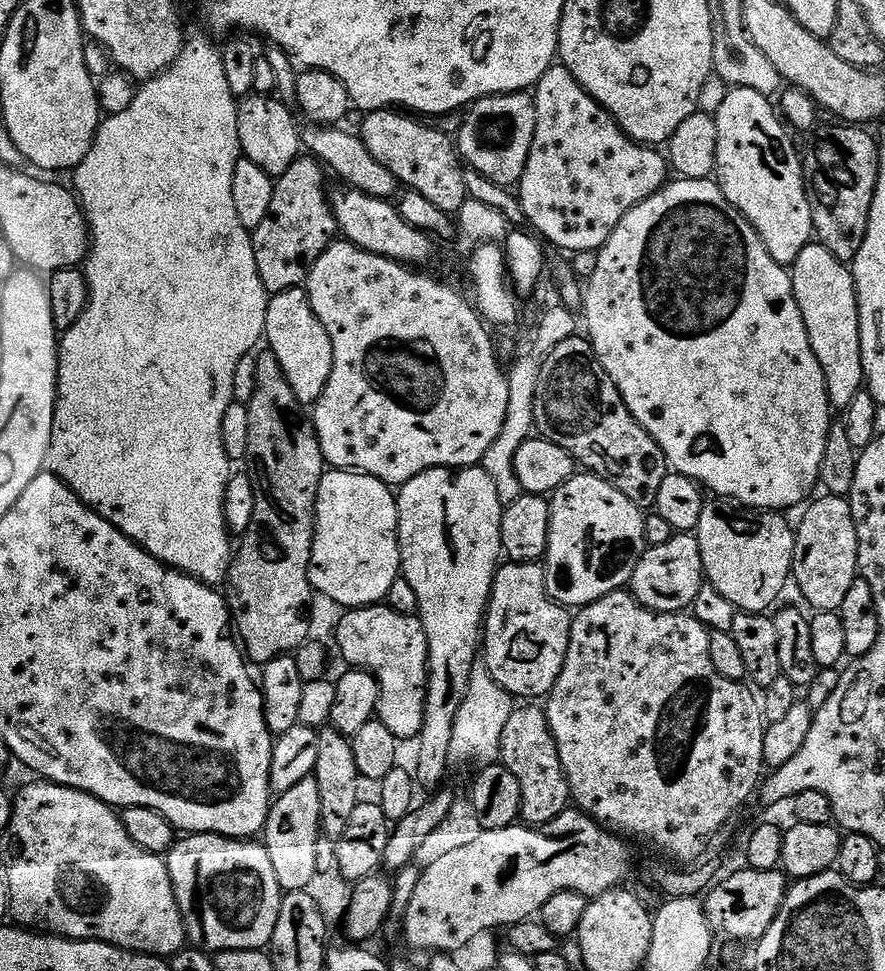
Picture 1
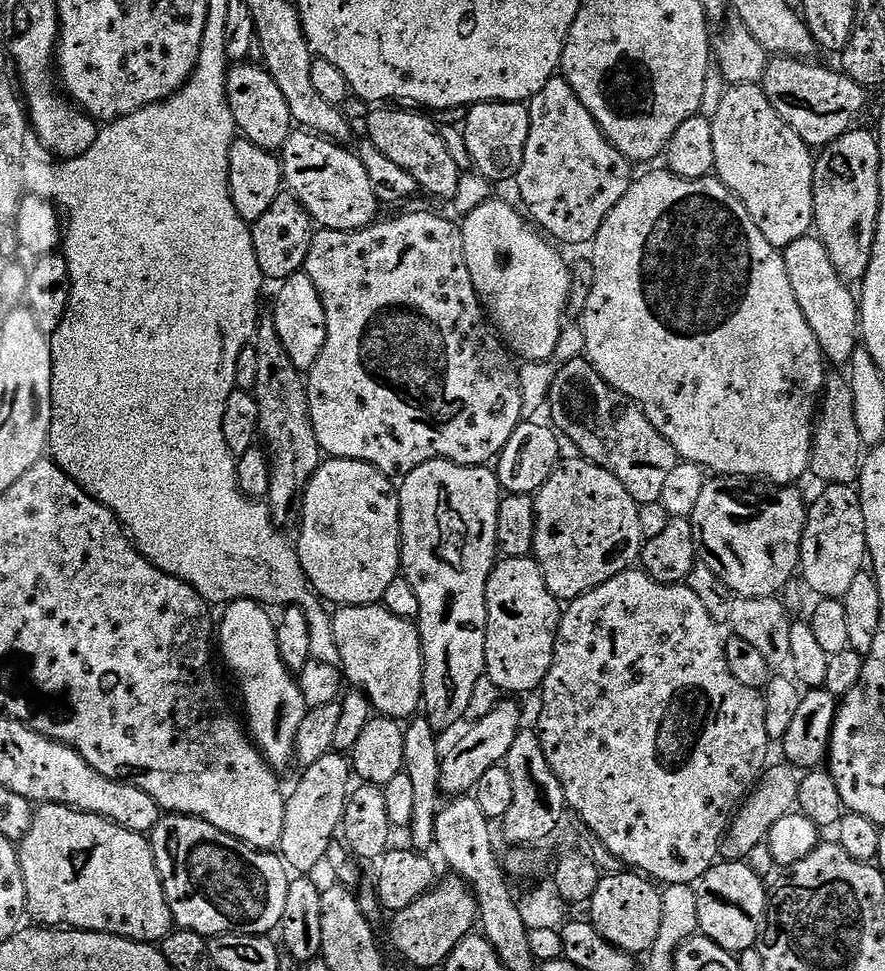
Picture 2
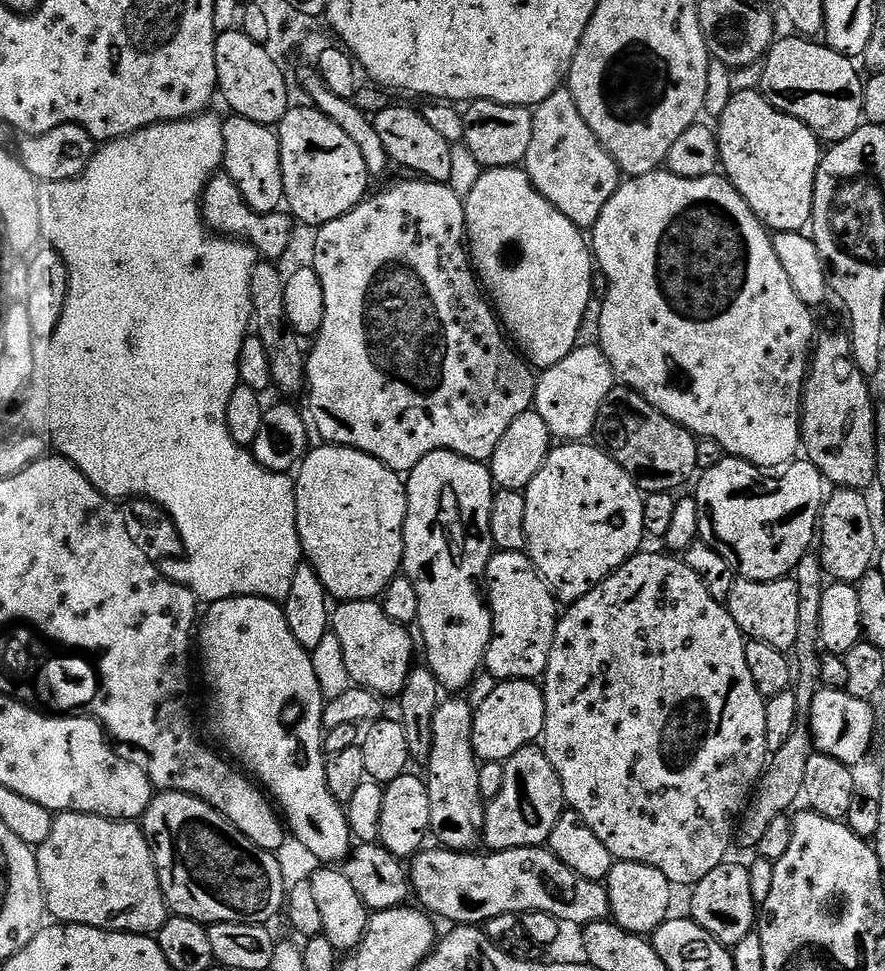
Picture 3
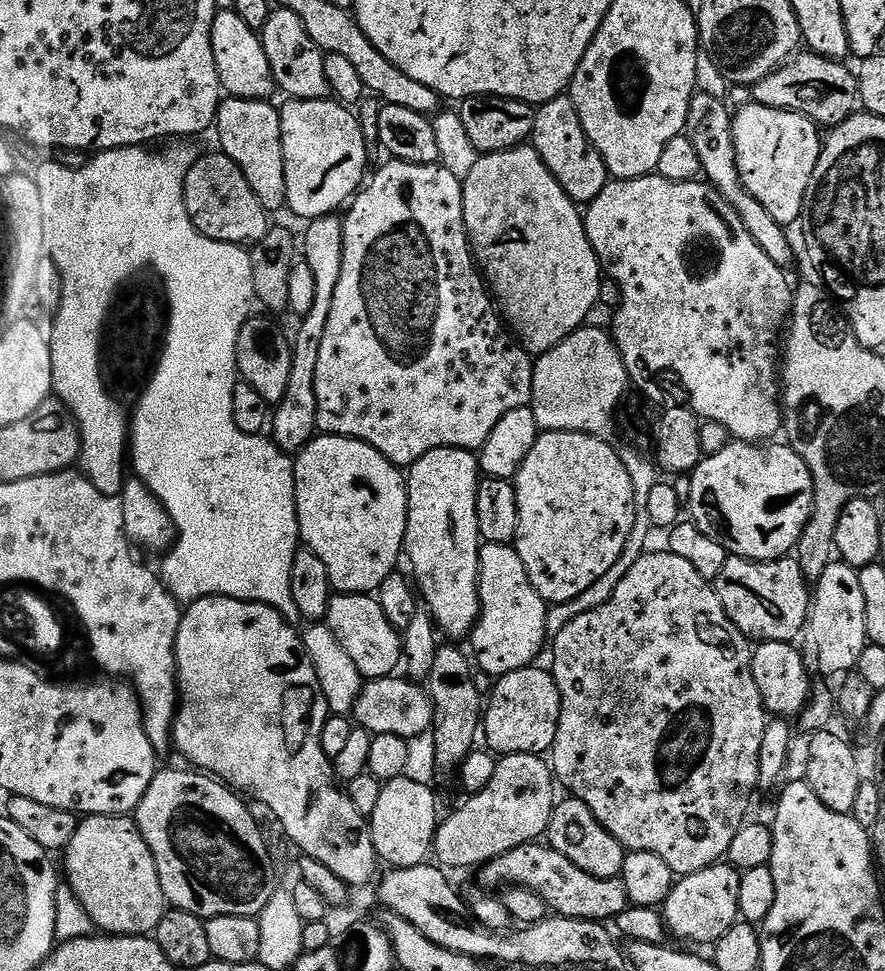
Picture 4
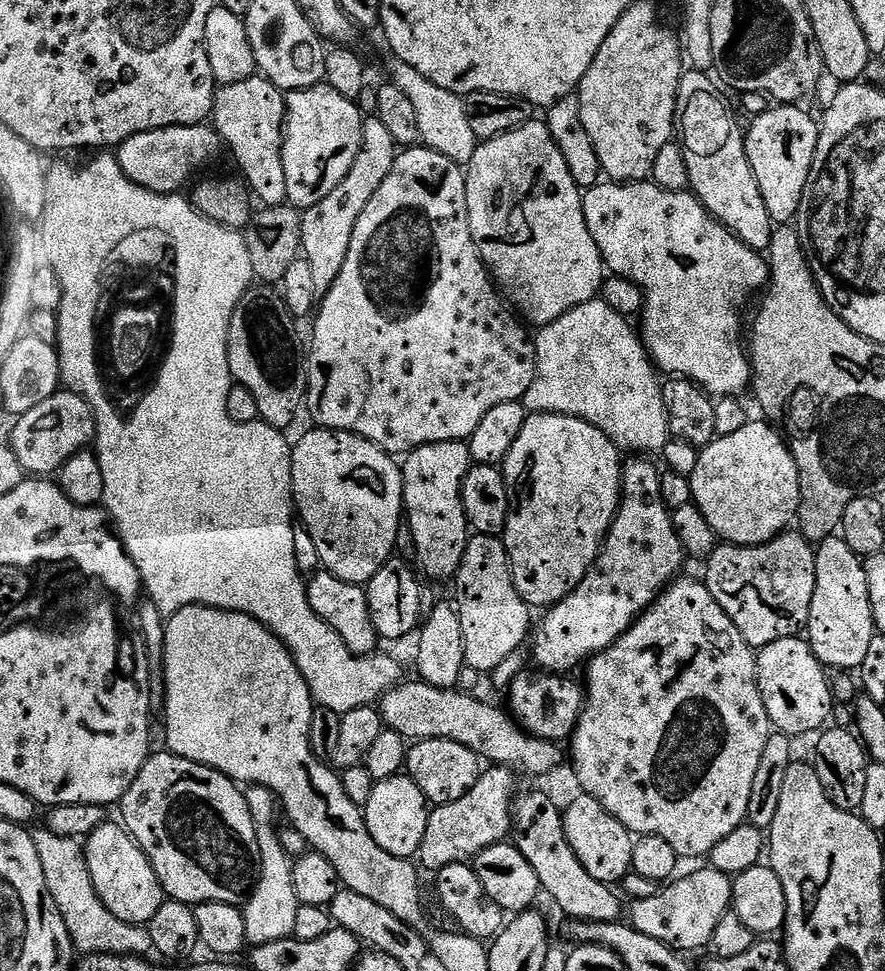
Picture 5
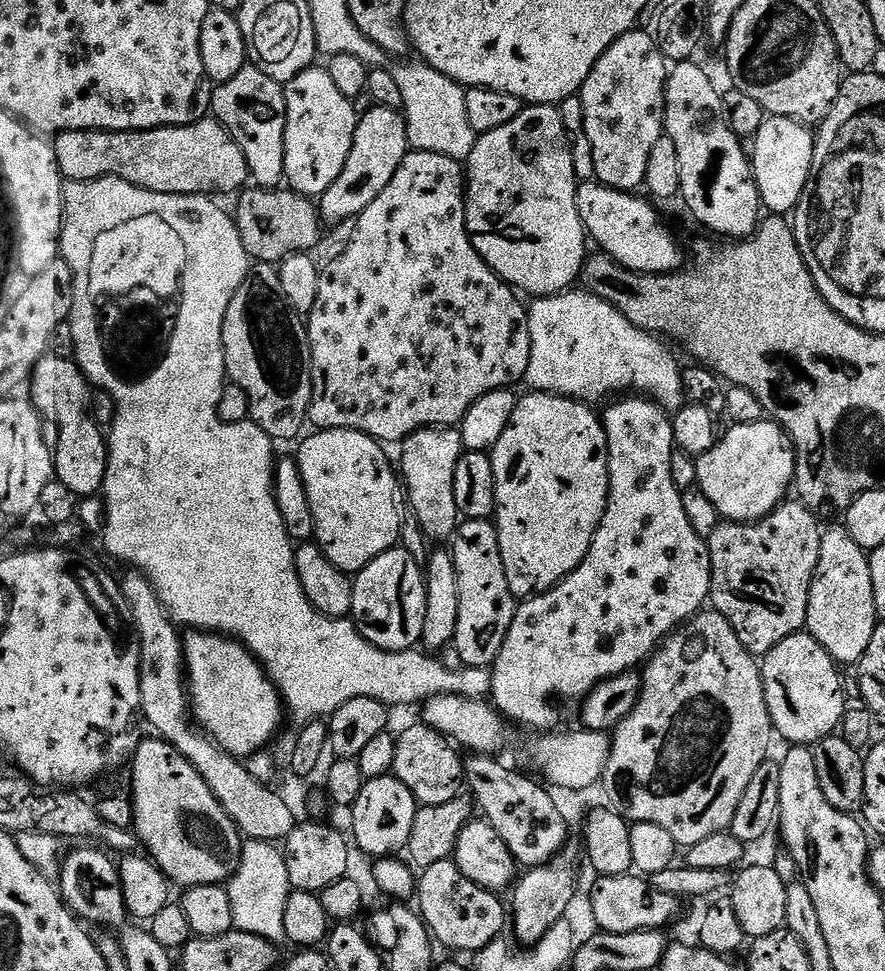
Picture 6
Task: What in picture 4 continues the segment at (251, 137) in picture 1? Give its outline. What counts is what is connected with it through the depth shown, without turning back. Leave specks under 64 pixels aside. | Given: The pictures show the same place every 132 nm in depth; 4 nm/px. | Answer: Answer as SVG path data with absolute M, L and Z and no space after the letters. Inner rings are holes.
M217 11L212 23L212 49L221 89L229 97L237 100L268 100L271 92L277 91L261 33L251 29L237 12Z

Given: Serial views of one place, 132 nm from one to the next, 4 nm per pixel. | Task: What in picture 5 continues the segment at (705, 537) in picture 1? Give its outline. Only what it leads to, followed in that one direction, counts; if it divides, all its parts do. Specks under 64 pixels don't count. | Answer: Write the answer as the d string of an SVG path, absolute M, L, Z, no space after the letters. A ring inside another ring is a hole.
M749 422L746 426L742 426L742 430L738 430L734 434L717 436L711 444L707 444L705 448L699 449L697 456L700 457L697 458L692 472L690 471L693 501L698 506L698 510L702 510L702 514L706 514L706 522L710 522L710 526L714 526L717 537L729 544L747 544L751 546L753 544L770 542L775 536L781 535L793 527L794 521L797 519L800 511L800 471L796 465L795 458L792 457L791 447L786 443L785 437L771 423L763 423L756 424L756 422Z

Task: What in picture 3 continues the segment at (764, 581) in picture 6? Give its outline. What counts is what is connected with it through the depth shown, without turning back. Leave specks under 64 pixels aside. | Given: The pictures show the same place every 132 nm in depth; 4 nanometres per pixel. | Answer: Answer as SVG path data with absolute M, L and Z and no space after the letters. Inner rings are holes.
M785 578L770 582L737 579L726 602L728 613L748 640L766 642L782 653L787 653L798 638L798 586L795 579Z

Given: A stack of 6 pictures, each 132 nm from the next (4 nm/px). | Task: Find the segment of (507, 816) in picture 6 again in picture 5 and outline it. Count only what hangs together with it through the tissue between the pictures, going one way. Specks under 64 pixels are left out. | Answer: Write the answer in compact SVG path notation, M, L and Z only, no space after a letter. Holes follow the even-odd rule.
M542 791L524 793L513 805L513 833L516 848L534 868L541 889L573 921L612 922L620 920L623 899L609 885L598 882L587 873L566 841L563 811L560 811Z

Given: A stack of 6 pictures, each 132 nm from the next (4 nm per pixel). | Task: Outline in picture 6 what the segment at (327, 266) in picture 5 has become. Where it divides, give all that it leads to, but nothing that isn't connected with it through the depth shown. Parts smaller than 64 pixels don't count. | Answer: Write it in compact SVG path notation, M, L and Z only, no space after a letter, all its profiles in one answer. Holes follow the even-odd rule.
M369 107L369 112L359 117L354 130L354 142L350 146L350 158L342 166L342 174L318 198L320 215L325 221L340 224L343 220L355 221L390 186L390 178L398 174L398 166L408 156L408 131L403 115L395 108Z

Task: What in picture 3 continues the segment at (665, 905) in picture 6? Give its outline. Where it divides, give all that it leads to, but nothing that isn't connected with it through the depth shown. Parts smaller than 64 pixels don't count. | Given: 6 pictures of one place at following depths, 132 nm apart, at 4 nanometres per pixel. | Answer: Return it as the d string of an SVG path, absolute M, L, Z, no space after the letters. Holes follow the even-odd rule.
M725 862L710 870L710 874L706 874L706 878L702 878L691 889L691 918L725 946L742 942L742 938L753 932L758 924L758 905L754 902L754 894L750 894L748 868L732 863Z

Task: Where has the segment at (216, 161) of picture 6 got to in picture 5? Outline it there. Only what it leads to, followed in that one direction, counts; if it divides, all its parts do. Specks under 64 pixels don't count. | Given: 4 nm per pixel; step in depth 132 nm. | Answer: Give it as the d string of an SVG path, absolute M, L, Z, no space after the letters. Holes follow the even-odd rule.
M208 124L182 127L162 127L143 131L128 138L116 150L117 164L128 178L144 189L160 194L171 194L180 189L202 166L214 161L224 143Z

